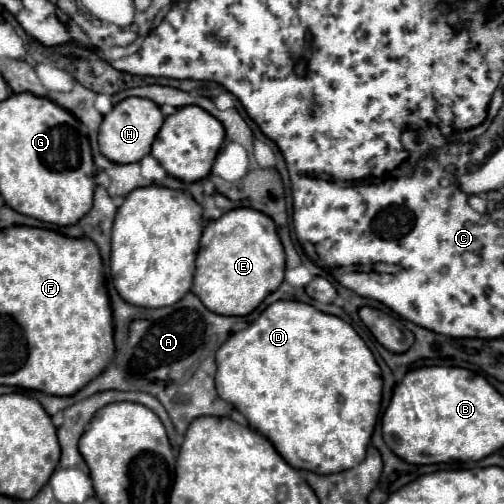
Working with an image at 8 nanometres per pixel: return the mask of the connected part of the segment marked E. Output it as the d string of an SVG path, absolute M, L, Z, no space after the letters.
M231 209L203 231L191 291L217 315L249 315L283 283L283 273L285 253L273 219L255 209Z

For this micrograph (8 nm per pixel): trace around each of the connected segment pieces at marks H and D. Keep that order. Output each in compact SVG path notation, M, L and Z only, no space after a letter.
M127 97L113 107L111 113L103 117L99 129L99 149L113 163L137 163L149 155L153 139L163 125L163 113L151 99Z
M275 301L273 305L269 305L263 315L251 323L247 329L233 333L219 349L217 349L217 375L215 375L215 385L217 385L217 393L221 395L221 399L225 399L227 403L231 403L247 421L249 425L259 431L263 437L267 437L277 453L295 469L305 469L305 471L313 471L319 475L329 475L329 473L339 473L345 469L351 469L355 465L359 465L365 459L367 445L371 441L377 417L379 417L379 409L381 409L381 369L373 357L373 353L369 351L369 347L365 345L365 341L357 335L357 331L345 323L343 319L335 317L335 315L327 315L321 313L319 309L307 305L307 303L299 303L299 301Z

